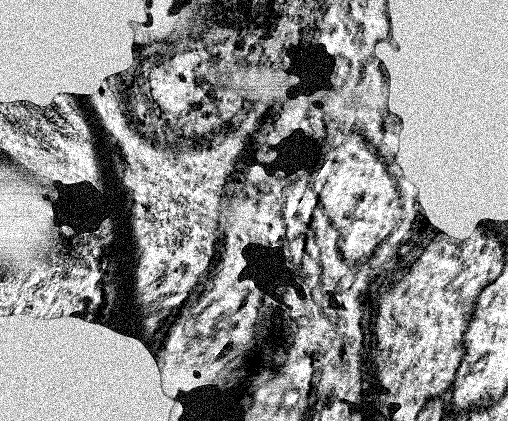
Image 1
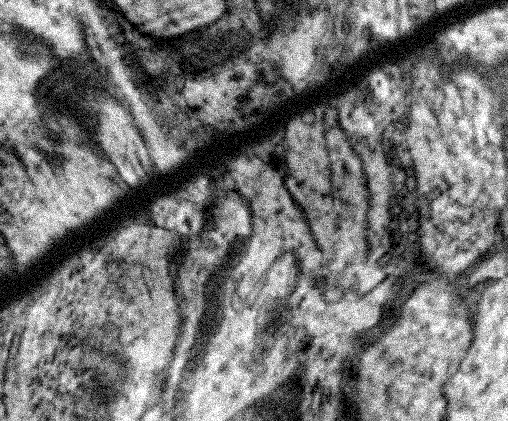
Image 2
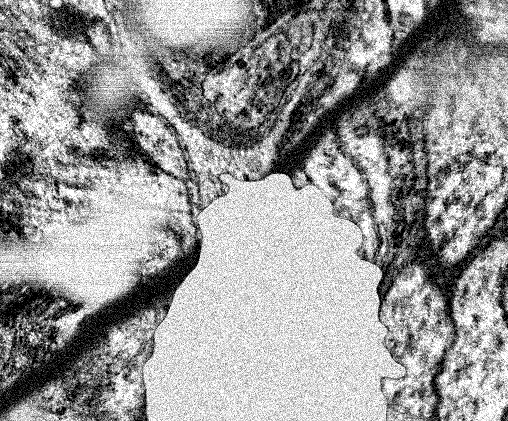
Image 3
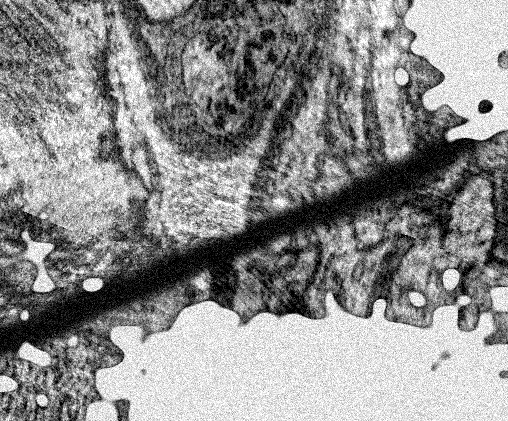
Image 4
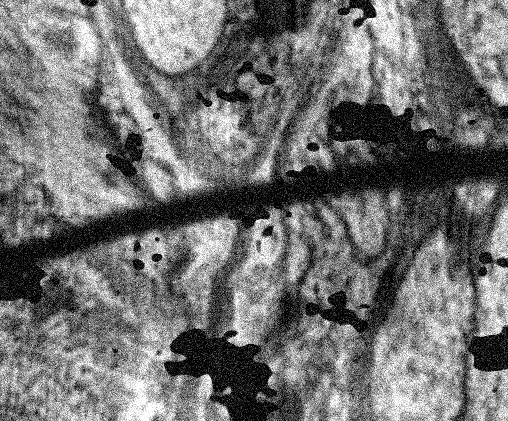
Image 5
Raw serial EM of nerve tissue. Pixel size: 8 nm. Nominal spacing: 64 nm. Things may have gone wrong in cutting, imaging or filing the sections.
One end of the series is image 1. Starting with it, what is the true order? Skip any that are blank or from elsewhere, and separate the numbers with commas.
1, 4, 5, 3, 2

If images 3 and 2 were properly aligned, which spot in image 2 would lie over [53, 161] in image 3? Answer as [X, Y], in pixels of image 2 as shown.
[39, 163]

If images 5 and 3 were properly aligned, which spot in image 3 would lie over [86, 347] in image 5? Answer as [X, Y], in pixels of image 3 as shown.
[68, 389]

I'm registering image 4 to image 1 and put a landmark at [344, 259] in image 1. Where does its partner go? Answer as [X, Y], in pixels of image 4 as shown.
[360, 239]

